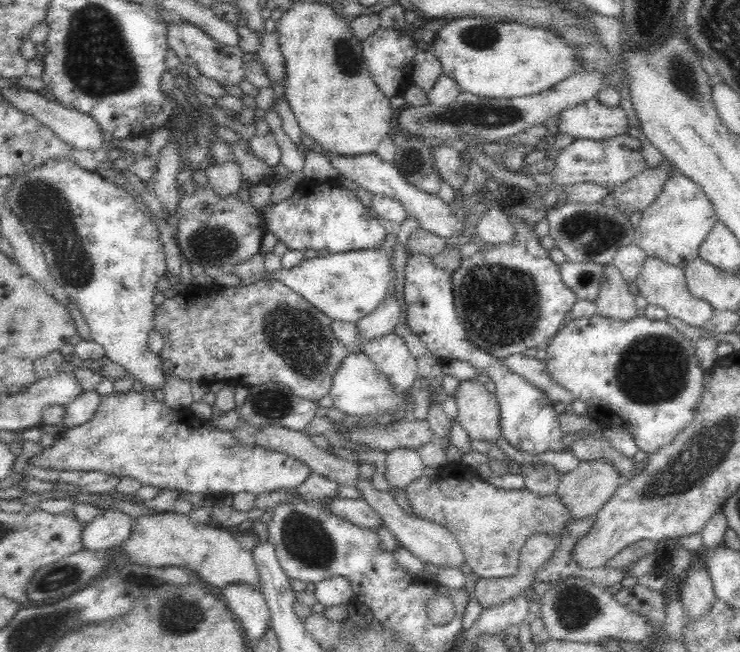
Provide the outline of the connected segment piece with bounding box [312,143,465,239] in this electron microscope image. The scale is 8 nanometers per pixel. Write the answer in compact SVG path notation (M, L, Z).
M314 143L312 151L323 154L339 172L340 176L355 181L356 184L365 188L369 193L383 195L400 202L406 208L407 213L419 221L420 228L442 236L444 239L459 236L464 231L464 220L450 213L450 206L444 203L442 198L434 194L427 194L418 189L416 185L410 184L400 174L400 171L394 163L383 161L375 152L354 156L338 155L338 153L326 151L318 143Z

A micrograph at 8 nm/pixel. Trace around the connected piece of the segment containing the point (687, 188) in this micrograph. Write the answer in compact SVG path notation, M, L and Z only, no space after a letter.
M675 169L653 205L646 206L640 225L635 229L633 244L642 249L647 258L660 258L673 266L686 268L690 262L699 258L700 246L718 220L719 217L704 189Z

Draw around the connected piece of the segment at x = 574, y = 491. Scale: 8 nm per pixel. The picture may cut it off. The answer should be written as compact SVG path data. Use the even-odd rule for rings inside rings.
M604 459L581 460L573 470L561 473L557 493L560 495L562 503L570 509L570 515L574 519L583 519L596 515L604 503L610 500L618 486L621 486L622 481L618 469L610 461L604 461Z

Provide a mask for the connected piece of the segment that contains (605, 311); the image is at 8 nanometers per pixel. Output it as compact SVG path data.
M612 263L605 268L605 278L595 300L595 314L624 322L636 318L636 303L627 282Z

